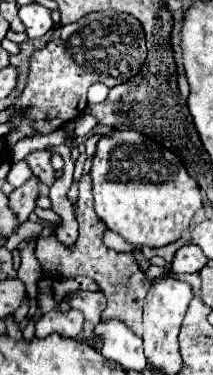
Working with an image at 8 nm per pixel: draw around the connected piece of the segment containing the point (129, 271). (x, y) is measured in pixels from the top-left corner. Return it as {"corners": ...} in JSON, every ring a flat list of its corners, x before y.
{"corners":[[82,175,78,185,78,201,74,205,76,221,80,223,78,239,74,245,64,245,56,239,56,235,38,237,34,255,40,261,42,273,48,277,90,277,98,283,100,291,108,299,108,307,102,313,102,321,118,319,124,321,136,335,142,335,142,301,150,289,150,285,158,279,148,279,146,273,138,267,138,263,132,259,130,253,116,253,108,249,102,243,102,233,106,225,100,221,100,217,94,211,94,199,92,199,92,181,90,175]]}

